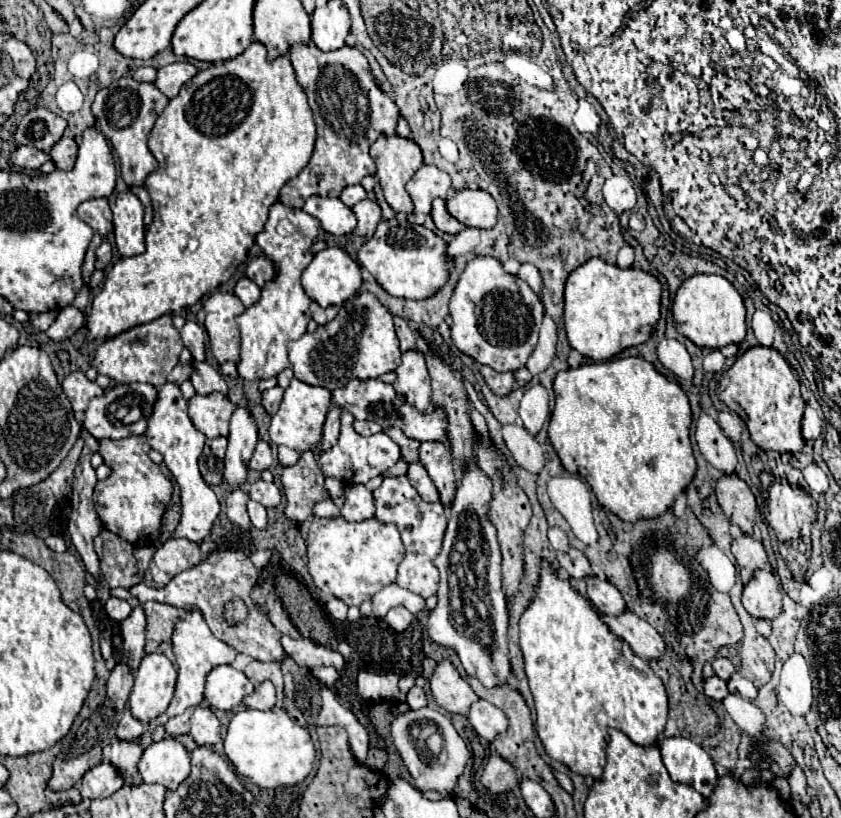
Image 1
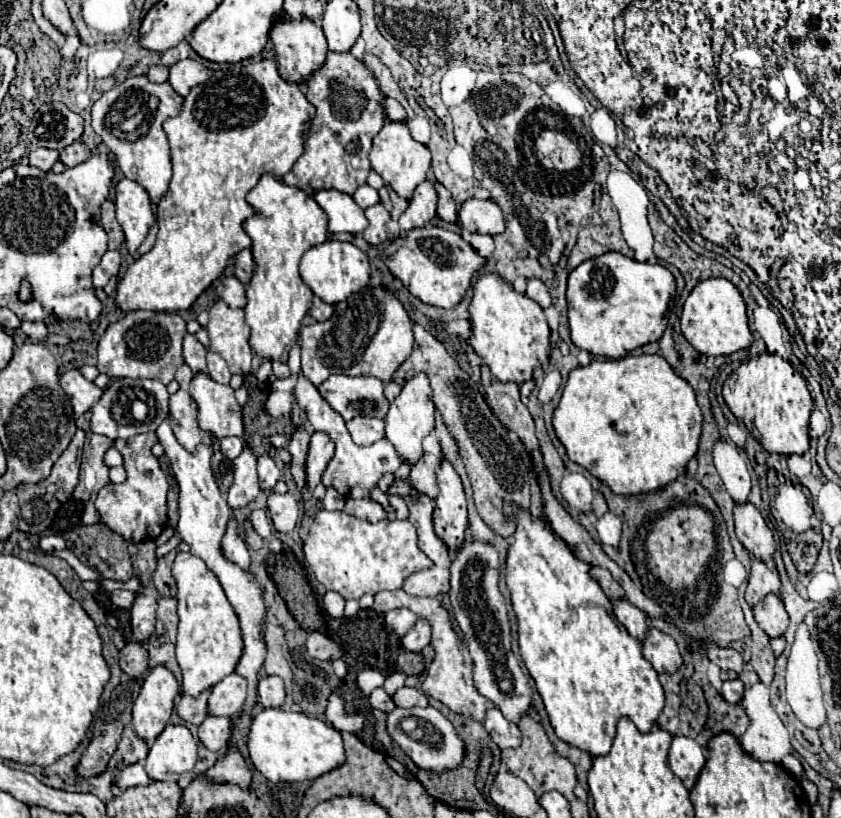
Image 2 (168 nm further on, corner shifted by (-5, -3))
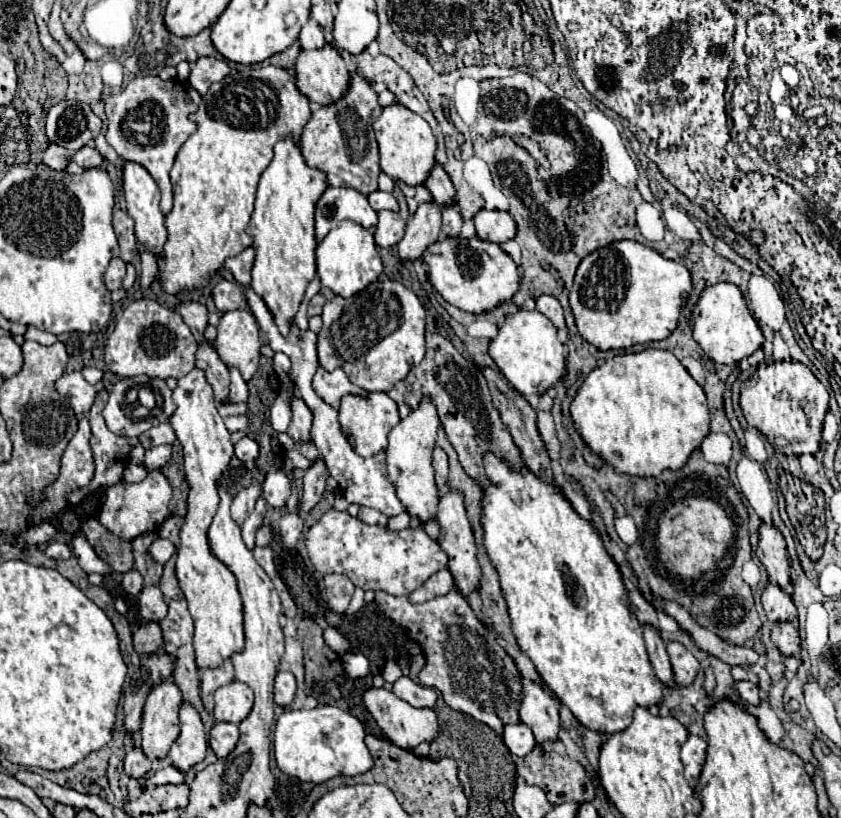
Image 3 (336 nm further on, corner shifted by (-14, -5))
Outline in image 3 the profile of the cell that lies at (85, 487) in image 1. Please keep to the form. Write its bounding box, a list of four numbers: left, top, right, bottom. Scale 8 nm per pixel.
[89,389,139,491]

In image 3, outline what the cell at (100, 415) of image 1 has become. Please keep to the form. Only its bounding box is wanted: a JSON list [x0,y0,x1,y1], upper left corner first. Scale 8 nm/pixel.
[103,375,175,437]

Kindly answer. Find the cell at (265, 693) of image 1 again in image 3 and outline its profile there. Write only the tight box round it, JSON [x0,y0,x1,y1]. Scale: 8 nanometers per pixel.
[275,671,295,707]

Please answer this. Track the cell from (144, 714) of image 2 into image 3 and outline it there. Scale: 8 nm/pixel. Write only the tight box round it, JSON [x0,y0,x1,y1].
[141,681,181,761]

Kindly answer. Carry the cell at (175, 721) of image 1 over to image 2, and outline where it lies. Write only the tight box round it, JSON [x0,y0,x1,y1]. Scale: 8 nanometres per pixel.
[176,691,210,725]

